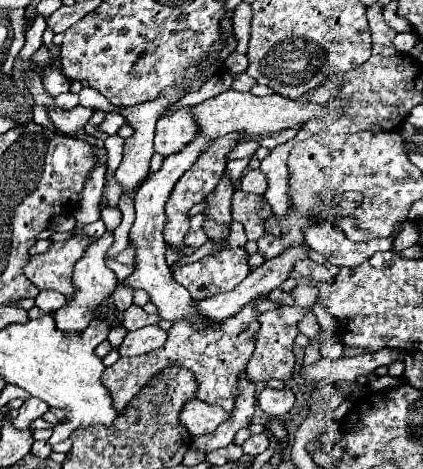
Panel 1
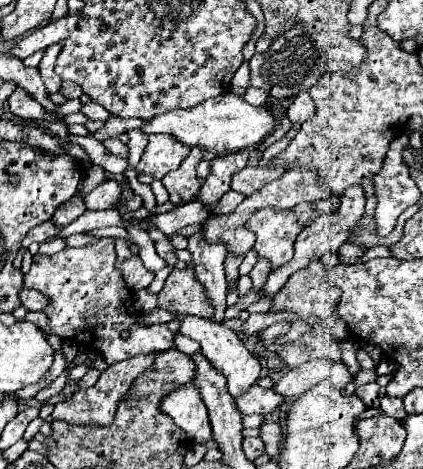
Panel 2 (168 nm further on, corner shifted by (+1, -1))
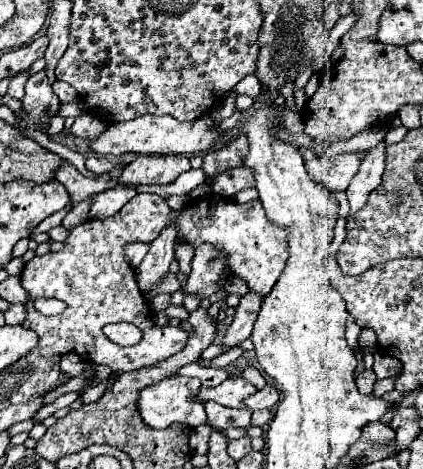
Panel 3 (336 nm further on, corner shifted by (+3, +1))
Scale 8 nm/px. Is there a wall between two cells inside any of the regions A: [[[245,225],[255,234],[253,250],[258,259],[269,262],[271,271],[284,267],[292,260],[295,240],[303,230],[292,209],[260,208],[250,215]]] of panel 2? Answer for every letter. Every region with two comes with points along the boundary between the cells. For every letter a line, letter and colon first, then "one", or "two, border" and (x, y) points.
A: one

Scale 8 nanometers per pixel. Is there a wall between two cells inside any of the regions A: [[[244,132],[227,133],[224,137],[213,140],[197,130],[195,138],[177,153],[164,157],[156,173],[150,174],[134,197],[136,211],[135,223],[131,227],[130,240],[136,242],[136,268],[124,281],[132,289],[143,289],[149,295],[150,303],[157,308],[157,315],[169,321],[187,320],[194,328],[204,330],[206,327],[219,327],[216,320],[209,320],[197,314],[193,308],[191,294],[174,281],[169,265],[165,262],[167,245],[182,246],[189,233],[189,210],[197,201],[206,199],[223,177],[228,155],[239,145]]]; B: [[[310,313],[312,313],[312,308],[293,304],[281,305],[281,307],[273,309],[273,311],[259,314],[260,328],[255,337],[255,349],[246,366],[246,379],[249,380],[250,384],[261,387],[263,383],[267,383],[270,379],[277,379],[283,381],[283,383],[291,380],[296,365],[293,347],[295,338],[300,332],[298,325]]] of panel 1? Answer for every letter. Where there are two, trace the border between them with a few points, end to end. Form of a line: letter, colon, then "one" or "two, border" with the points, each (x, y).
A: two, border (215, 142), (176, 180), (166, 198), (162, 235), (163, 240), (167, 244)
B: one

